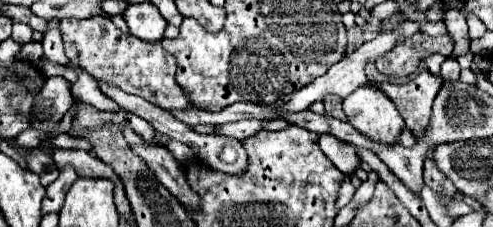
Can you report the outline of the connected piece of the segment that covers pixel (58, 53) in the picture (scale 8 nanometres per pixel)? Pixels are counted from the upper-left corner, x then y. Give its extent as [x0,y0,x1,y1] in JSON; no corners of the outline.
[43,19,69,67]

